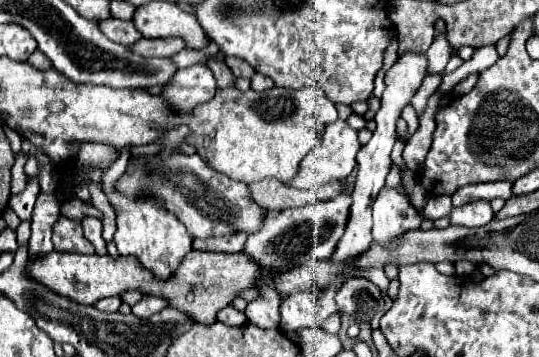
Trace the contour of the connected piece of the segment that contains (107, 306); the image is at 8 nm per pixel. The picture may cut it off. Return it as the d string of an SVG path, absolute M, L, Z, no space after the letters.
M114 296L114 298L102 298L102 302L96 302L94 306L102 312L116 312L120 308L120 304L122 304L122 300L118 296Z

